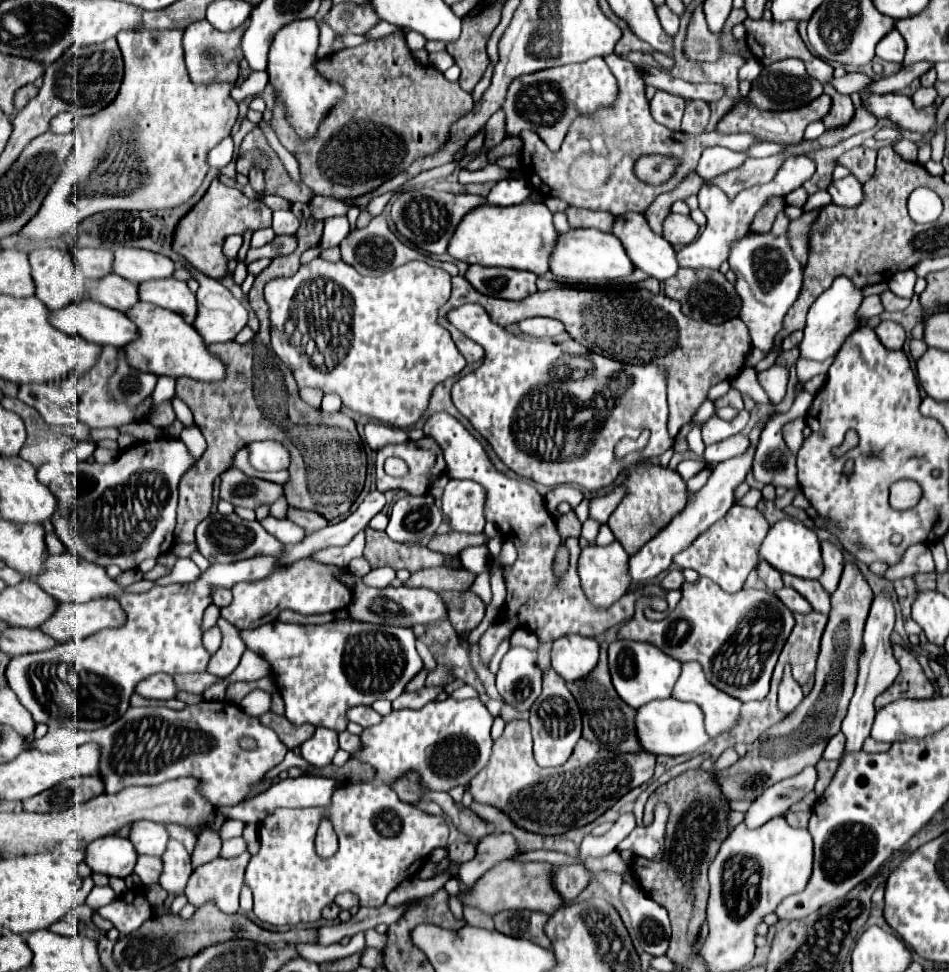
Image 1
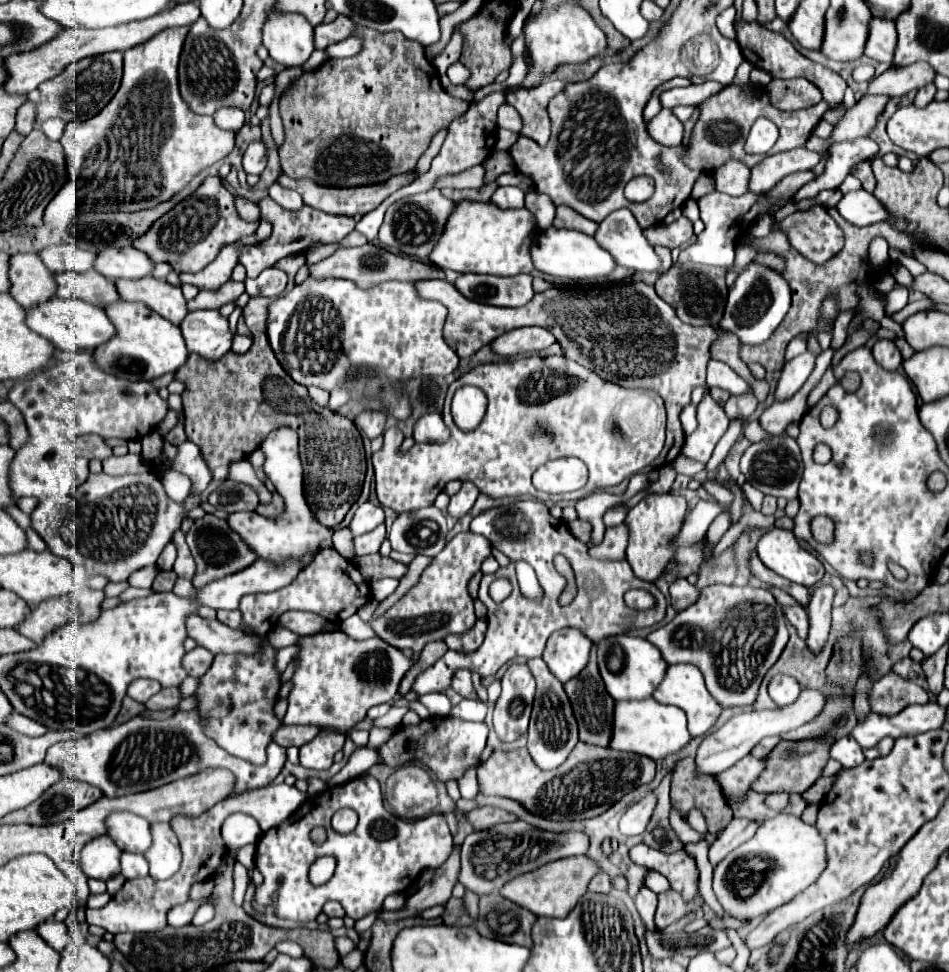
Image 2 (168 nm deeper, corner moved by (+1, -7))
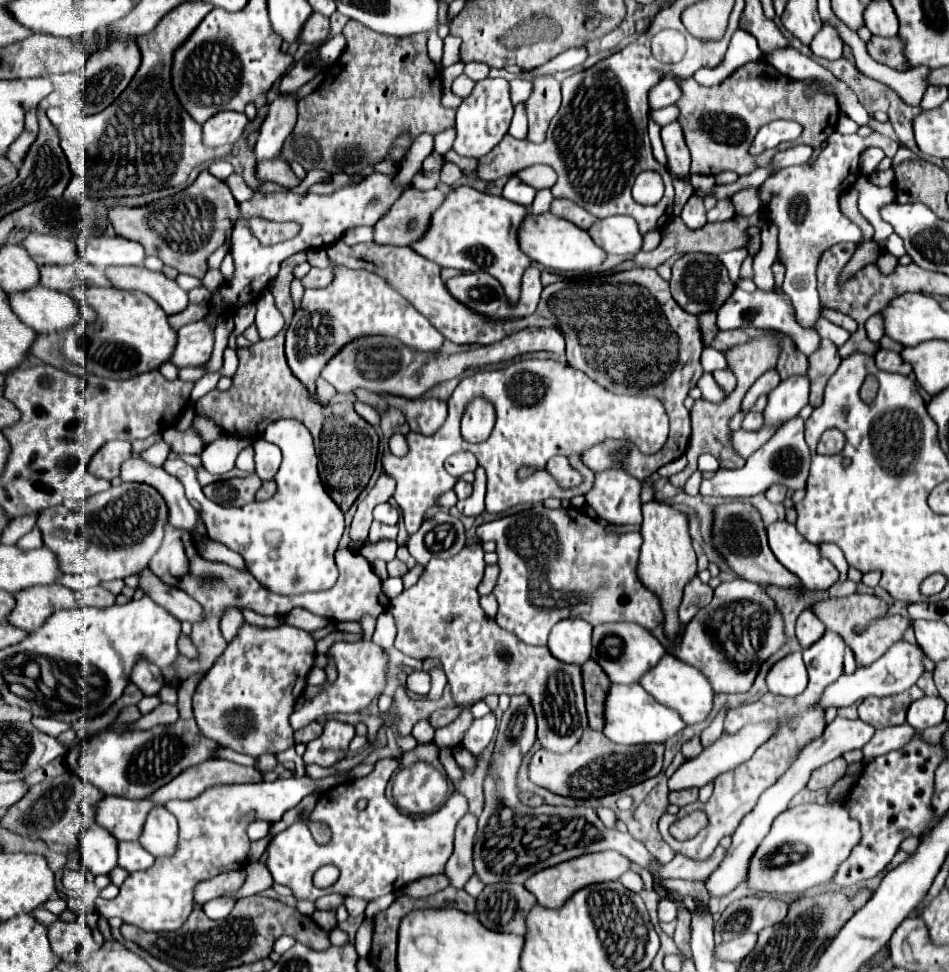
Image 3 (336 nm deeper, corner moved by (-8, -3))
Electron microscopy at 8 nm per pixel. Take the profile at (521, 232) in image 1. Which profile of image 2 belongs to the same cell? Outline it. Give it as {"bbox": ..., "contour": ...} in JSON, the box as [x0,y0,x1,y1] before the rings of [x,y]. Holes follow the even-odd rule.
{"bbox":[430,200,536,276],"contour":[[[460,200],[454,204],[454,214],[448,216],[446,228],[438,246],[430,252],[430,262],[438,268],[456,270],[460,274],[488,274],[492,276],[516,276],[522,272],[532,272],[530,242],[536,230],[534,216],[526,210],[502,210],[490,202]]]}

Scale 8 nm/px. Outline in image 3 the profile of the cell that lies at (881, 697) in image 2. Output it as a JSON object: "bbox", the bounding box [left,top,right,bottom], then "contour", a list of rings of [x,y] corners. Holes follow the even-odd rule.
{"bbox":[859,686,925,730],"contour":[[[911,686],[909,690],[901,694],[891,694],[891,696],[869,696],[859,704],[859,716],[865,722],[871,722],[875,730],[887,728],[887,726],[897,726],[905,722],[905,712],[909,704],[917,698],[923,698],[925,692],[919,686]]]}

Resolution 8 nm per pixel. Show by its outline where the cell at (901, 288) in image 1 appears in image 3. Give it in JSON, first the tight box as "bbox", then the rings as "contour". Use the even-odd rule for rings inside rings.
{"bbox":[867,314,885,342],"contour":[[[873,314],[869,320],[867,320],[867,336],[873,340],[873,342],[879,342],[883,338],[885,330],[883,330],[883,316],[881,314]]]}

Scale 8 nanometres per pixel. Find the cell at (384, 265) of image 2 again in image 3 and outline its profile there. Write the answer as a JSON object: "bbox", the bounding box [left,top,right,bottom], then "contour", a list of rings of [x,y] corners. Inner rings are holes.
{"bbox":[303,266,333,288],"contour":[[[333,266],[329,268],[311,268],[309,274],[303,278],[303,286],[305,288],[325,288],[333,282]]]}

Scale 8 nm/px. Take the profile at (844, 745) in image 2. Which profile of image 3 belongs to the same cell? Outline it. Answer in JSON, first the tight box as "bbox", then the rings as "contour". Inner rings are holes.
{"bbox":[861,724,915,758],"contour":[[[901,724],[897,728],[883,728],[883,730],[875,732],[875,736],[869,740],[869,744],[865,744],[861,748],[863,758],[875,758],[875,756],[891,752],[895,748],[901,748],[903,744],[907,744],[907,740],[913,734],[915,734],[915,730],[909,724]]]}

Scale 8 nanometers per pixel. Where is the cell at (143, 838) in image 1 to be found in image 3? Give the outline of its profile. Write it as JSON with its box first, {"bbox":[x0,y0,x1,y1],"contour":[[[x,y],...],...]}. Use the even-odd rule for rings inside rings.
{"bbox":[95,796,153,840],"contour":[[[105,796],[97,804],[95,822],[107,828],[117,840],[139,840],[147,814],[153,808],[149,800],[129,800],[117,796]]]}

